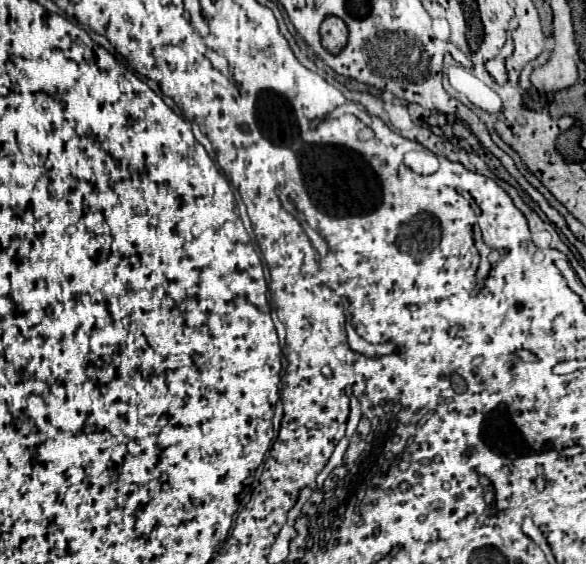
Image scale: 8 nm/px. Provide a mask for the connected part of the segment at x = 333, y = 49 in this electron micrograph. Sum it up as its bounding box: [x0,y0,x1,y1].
[321,16,349,54]

